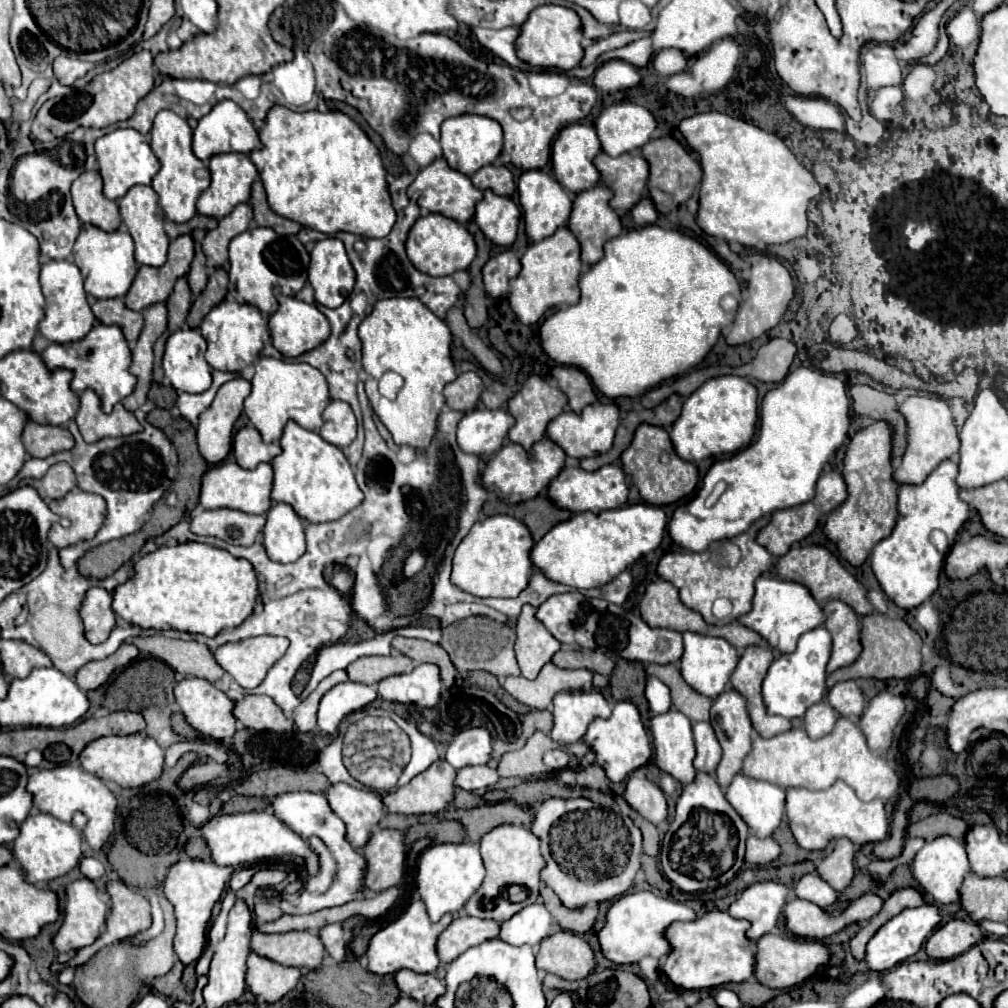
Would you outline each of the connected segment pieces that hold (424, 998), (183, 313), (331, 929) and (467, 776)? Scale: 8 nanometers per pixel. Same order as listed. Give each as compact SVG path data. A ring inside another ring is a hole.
M414 970L396 972L396 984L404 996L414 998L424 1006L432 1006L438 996L444 994L444 984L434 974L420 974Z
M180 278L174 286L174 292L170 294L170 298L166 300L166 308L168 308L168 332L172 334L174 330L178 330L188 316L188 310L192 306L192 292L188 288L186 278Z
M328 924L320 930L320 938L326 946L326 952L336 960L342 962L346 956L346 938L344 938L344 930L340 924Z
M466 766L458 770L456 786L462 790L480 790L494 786L498 780L500 780L498 772L492 770L490 766Z

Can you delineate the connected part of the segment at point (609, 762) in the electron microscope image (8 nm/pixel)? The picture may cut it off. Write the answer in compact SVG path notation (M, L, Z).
M618 702L614 706L610 718L596 718L588 726L584 740L596 752L596 764L606 770L606 776L610 782L626 780L628 774L642 768L652 754L650 738L644 730L644 724L642 724L636 704L632 704L632 702Z

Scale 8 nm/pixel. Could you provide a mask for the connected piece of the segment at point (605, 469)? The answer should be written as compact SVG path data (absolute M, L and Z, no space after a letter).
M608 464L602 466L596 472L586 472L582 468L564 468L548 488L550 500L558 502L558 506L572 510L572 512L594 512L598 510L612 510L620 508L628 500L628 484L626 484L626 474L618 464Z

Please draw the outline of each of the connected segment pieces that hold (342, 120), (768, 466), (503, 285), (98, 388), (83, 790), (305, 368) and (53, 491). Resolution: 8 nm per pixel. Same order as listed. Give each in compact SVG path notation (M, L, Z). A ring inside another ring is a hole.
M274 106L264 126L258 132L260 142L264 144L260 150L250 154L262 184L268 194L270 208L284 218L290 218L302 226L314 228L324 234L350 232L364 238L384 238L394 222L396 214L390 202L390 194L386 188L386 170L380 160L378 148L370 142L370 138L360 130L360 126L342 112L292 112L284 106Z
M798 368L798 370L790 372L780 386L776 386L774 390L770 390L764 396L760 418L762 418L760 436L748 448L740 450L732 458L716 462L704 476L702 486L696 492L696 496L690 502L680 504L676 508L676 512L672 514L672 518L668 522L668 532L678 546L692 550L692 552L704 552L714 540L726 540L726 538L734 538L734 536L746 532L748 526L764 514L810 502L816 494L816 482L818 482L824 466L834 458L836 450L842 446L842 442L846 440L846 434L848 434L850 398L846 392L846 384L832 374ZM720 480L724 480L728 484L728 488L712 508L706 508L704 500L712 492L714 484Z
M512 250L500 252L494 258L490 258L484 266L484 286L486 294L492 298L500 298L508 292L508 284L514 276L518 276L520 260Z
M96 324L82 340L68 344L48 344L40 352L48 370L70 370L74 374L70 388L80 394L84 390L94 390L100 396L102 412L110 414L114 404L122 402L128 394L132 394L136 386L134 374L130 374L130 348L118 326Z
M80 764L59 765L50 770L36 770L30 780L28 780L28 792L34 796L34 806L40 812L52 814L58 820L70 822L74 812L84 812L88 816L88 826L84 830L84 840L90 844L92 850L100 850L110 834L114 832L114 822L116 822L116 812L118 812L118 800L114 792L94 774L82 770Z
M262 356L254 368L256 374L252 378L252 392L244 400L244 412L262 434L264 442L278 442L288 420L294 420L308 430L318 430L324 424L322 412L330 402L330 394L320 370L314 370L310 364L284 362L266 356Z
M60 462L54 464L42 478L24 480L22 484L36 488L44 500L60 500L76 486L76 476L66 462Z

